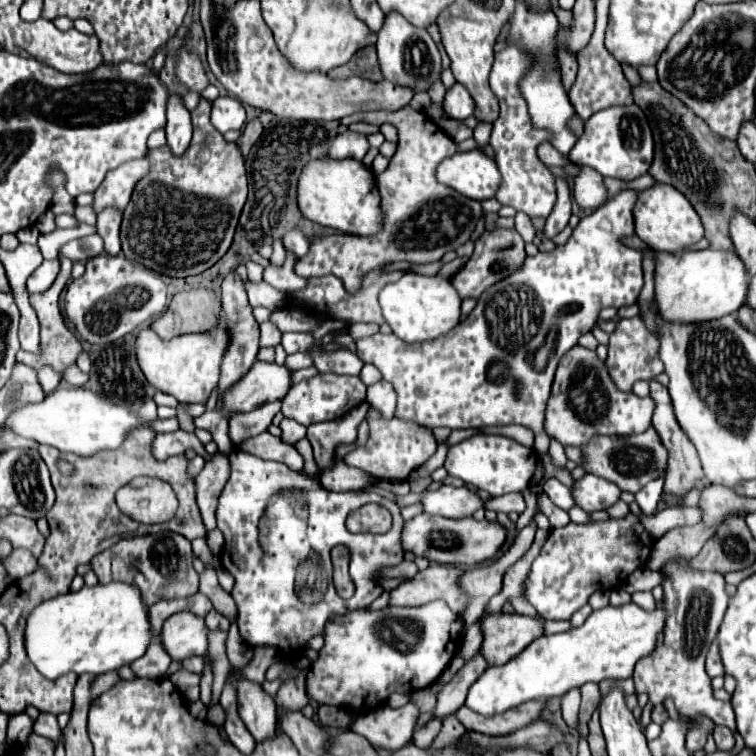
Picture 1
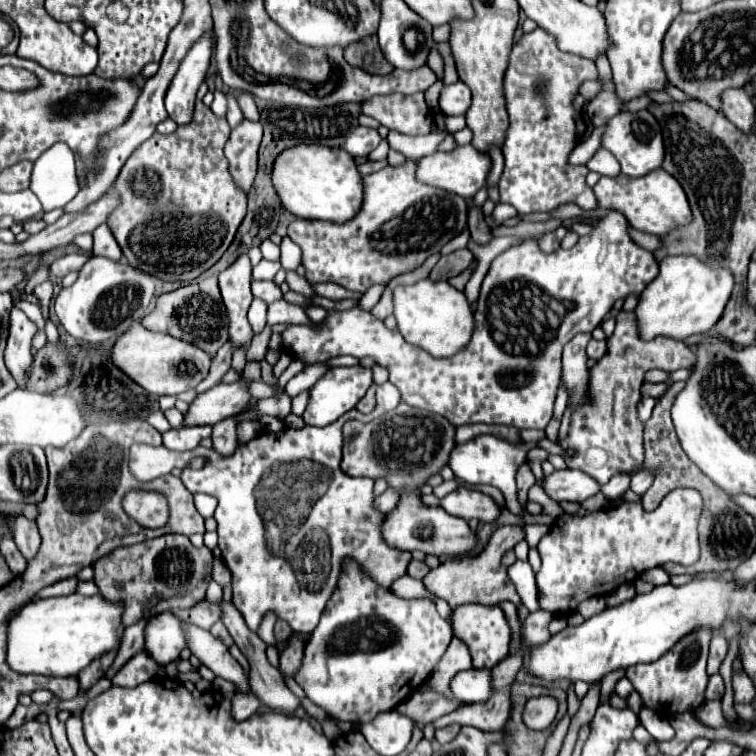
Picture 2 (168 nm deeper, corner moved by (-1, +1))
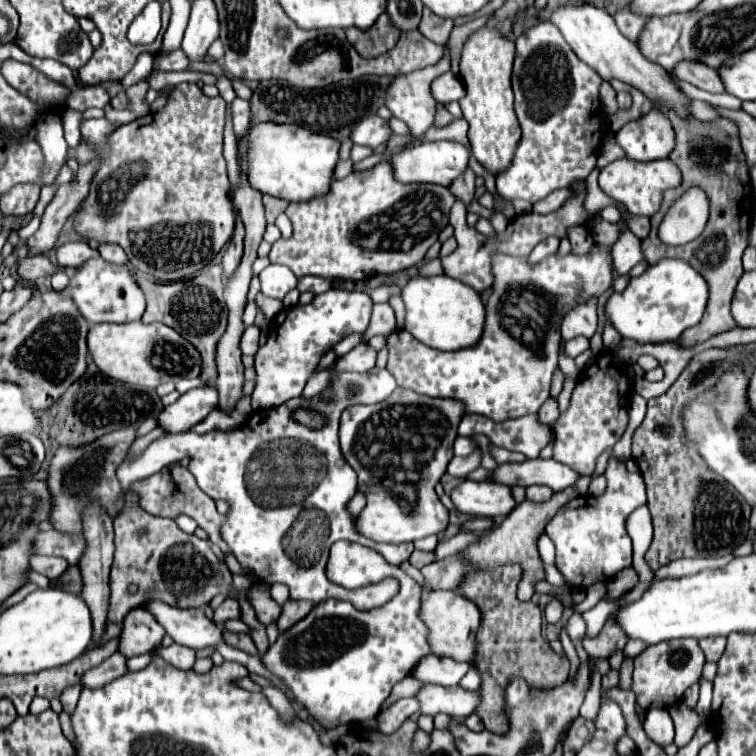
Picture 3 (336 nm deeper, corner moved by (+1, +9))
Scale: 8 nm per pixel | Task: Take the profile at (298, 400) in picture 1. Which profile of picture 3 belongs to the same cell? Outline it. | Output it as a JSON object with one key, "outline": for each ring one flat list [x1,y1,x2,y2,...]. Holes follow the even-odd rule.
{"outline":[[359,344,351,352,347,352,345,356,341,356,337,360,335,372,343,372,343,370,351,370,351,372,371,372,375,368,375,358,377,358,377,350,373,346]]}

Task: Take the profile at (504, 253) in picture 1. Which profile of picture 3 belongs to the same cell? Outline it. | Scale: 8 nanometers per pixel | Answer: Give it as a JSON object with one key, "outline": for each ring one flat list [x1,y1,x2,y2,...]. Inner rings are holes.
{"outline":[[467,168,461,176,457,176,451,184,449,184,449,190,461,198,465,204,473,202,473,192,475,192,475,174,471,168]]}

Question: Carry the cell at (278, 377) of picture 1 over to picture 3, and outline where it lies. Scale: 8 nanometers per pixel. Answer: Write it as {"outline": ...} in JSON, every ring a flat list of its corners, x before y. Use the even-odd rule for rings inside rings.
{"outline":[[199,386,179,396,175,404,165,406,157,414,157,426,169,434,191,430,217,406,217,390,211,386]]}

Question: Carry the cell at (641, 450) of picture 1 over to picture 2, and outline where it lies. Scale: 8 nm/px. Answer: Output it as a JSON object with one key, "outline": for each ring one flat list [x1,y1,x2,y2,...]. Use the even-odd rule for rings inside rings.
{"outline":[[619,312,617,326,613,336,607,340,605,356,591,368,591,398,595,398,595,406,587,406,583,414,575,414,571,418,571,430,563,448,575,450,571,458,565,458,567,468,583,470,593,476,599,484,607,484,615,474,637,474,643,468,643,428,635,418,635,408,641,398,641,384,645,372,659,368,665,372,675,372,679,368,687,368,691,364,693,352,683,342,657,336,655,340,643,340,639,336,637,316,633,312],[601,448,607,452,607,462,601,468,593,468,587,462,587,450]]}

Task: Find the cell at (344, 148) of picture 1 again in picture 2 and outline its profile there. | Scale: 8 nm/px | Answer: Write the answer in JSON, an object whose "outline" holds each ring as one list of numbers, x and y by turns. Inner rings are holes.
{"outline":[[357,126,345,140,343,148,351,154,351,156,367,156,377,144,379,144,381,136,377,134,377,130,373,128,363,128,363,126]]}

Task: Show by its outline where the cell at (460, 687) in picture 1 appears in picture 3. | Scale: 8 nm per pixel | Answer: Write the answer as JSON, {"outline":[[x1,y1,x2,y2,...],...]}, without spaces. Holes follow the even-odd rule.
{"outline":[[401,698,389,708,381,710,377,716,377,730,385,734,393,734,411,714,419,712,417,700,415,698]]}

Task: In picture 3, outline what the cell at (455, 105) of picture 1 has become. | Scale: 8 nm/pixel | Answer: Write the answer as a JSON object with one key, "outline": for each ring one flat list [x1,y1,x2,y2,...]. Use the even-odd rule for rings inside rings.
{"outline":[[445,72,431,82,431,96,439,104,449,104,449,102,461,100,465,96,465,86,459,80,459,76,455,76,453,72]]}

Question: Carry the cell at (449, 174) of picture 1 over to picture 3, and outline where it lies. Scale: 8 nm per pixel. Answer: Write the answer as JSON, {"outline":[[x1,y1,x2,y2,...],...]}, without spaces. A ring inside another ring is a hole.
{"outline":[[423,142,411,148,405,148,403,152,395,154,391,158,391,166,393,166,393,178,397,178,399,182,411,184,441,184,441,186,449,186,453,182,453,178,457,178,459,174,465,172,469,164,469,150,463,144,457,142]]}

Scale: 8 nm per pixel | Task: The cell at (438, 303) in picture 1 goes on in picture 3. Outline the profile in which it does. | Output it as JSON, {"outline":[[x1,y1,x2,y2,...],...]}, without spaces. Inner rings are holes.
{"outline":[[449,276,411,278,401,296,407,308,405,330,411,332,419,342,439,350,461,350,471,348,481,340,485,326,485,306,481,296,461,280]]}

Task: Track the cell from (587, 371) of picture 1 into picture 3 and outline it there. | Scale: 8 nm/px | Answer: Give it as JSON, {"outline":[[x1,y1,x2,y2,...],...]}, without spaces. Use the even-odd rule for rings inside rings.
{"outline":[[591,298,589,302,571,308,561,322,561,336,565,340,571,340,579,334,591,338,595,330,597,330,597,298]]}

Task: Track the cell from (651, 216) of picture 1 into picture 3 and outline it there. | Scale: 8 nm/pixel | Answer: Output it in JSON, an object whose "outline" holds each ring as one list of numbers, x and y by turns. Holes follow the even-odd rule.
{"outline":[[619,158,619,160,613,160,611,164,607,164,599,174,601,190,607,196,623,202,627,212,633,214,633,216,651,216,651,214,655,214,661,206,663,190,677,188,679,184,681,184,681,174,669,158,655,160,655,162,633,162,631,158]]}

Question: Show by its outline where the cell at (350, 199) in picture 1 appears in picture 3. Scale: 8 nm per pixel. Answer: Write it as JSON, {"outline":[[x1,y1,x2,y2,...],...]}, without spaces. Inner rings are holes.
{"outline":[[259,122,251,124,247,134,239,142,239,166,249,178,249,186,261,194,271,194,287,202,309,200,325,194,333,180,333,166,339,158,339,142,313,134,293,124]]}

